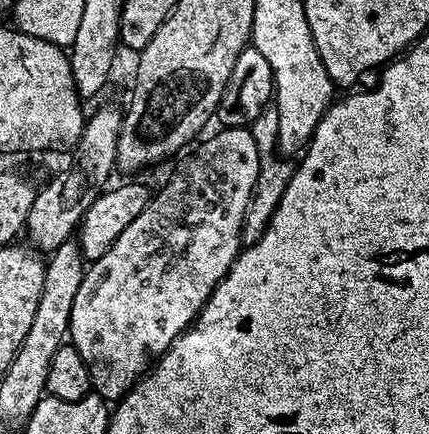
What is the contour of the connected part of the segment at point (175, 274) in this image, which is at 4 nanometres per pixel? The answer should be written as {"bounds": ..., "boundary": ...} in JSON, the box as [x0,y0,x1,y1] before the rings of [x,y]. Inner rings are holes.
{"bounds":[68,127,261,402],"boundary":[[[248,127],[243,128],[221,128],[217,130],[214,136],[206,135],[188,153],[189,157],[174,170],[169,176],[169,181],[156,189],[155,195],[150,200],[149,205],[142,210],[137,218],[117,238],[102,257],[92,261],[86,267],[85,277],[79,286],[79,294],[75,294],[75,306],[71,306],[71,322],[69,323],[68,339],[71,344],[77,348],[83,358],[83,362],[89,367],[90,378],[92,380],[92,391],[101,396],[106,402],[116,402],[122,396],[132,392],[134,384],[150,371],[151,365],[156,361],[158,356],[162,356],[169,347],[185,332],[185,329],[192,325],[198,314],[203,310],[207,298],[215,290],[215,286],[231,270],[238,252],[243,245],[241,242],[241,227],[243,218],[247,214],[249,199],[255,186],[255,178],[259,178],[259,162],[261,155],[255,146],[255,138]]]}

